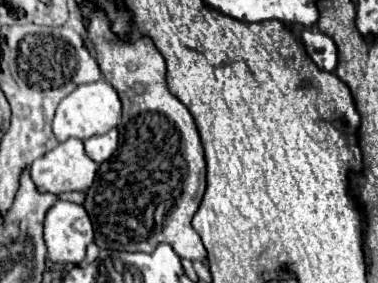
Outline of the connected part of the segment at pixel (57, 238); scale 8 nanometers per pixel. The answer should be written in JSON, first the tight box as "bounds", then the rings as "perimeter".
{"bounds":[43,201,93,265],"perimeter":[[[57,201],[45,215],[45,235],[43,237],[47,245],[47,255],[53,263],[79,265],[85,259],[85,247],[93,241],[93,225],[81,205],[75,205],[69,201]]]}

